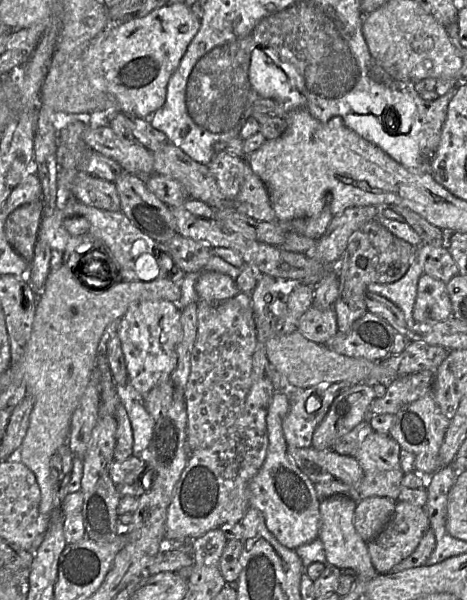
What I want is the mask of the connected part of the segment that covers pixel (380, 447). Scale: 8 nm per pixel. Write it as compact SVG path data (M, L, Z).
M372 431L362 442L354 457L363 470L363 478L357 485L347 485L340 481L326 481L314 484L317 497L320 500L342 494L350 497L356 503L372 496L386 497L397 501L401 492L401 482L404 472L400 465L400 445L389 435L380 435Z

